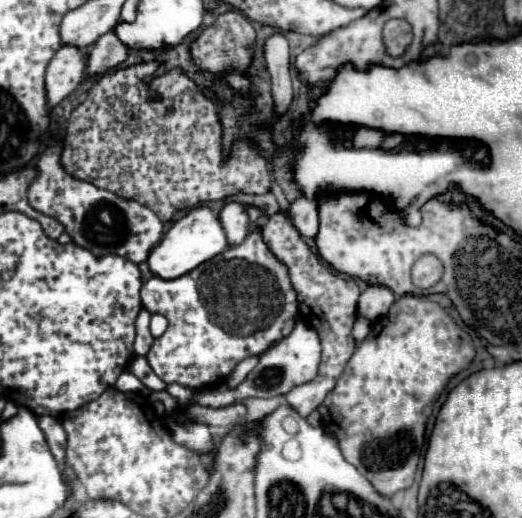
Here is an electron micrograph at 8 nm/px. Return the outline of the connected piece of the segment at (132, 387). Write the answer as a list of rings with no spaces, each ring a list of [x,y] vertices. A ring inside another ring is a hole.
[[[123,371],[123,373],[117,377],[115,387],[117,387],[119,391],[123,391],[123,393],[129,393],[129,391],[135,393],[135,391],[141,391],[141,389],[143,389],[143,383],[141,383],[133,373]]]

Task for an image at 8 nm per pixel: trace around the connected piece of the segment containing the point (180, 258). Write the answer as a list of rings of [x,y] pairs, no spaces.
[[[195,207],[185,217],[175,221],[169,227],[169,231],[165,231],[161,243],[157,243],[151,249],[147,257],[147,265],[149,265],[149,271],[161,279],[177,279],[181,275],[187,275],[195,267],[199,267],[201,263],[209,261],[211,257],[219,255],[225,249],[227,249],[227,241],[217,213],[211,211],[209,207]]]

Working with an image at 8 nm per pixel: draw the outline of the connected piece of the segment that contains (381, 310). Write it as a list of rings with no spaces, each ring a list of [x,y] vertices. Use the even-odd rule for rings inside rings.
[[[369,285],[367,291],[361,293],[361,303],[359,303],[359,313],[367,313],[367,319],[377,319],[389,311],[393,305],[395,295],[383,287],[383,285]]]

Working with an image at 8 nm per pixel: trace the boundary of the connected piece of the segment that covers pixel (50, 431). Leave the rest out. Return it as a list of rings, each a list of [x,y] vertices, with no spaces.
[[[39,417],[39,427],[47,437],[49,449],[53,453],[53,457],[59,461],[61,469],[63,469],[63,461],[65,461],[65,445],[67,445],[67,433],[63,429],[63,425],[55,419],[55,417]]]

